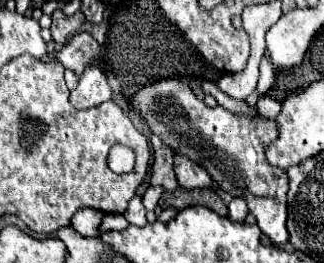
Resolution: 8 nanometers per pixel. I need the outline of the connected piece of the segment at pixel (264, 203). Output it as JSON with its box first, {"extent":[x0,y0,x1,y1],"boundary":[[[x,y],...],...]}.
{"extent":[131,77,287,245],"boundary":[[[181,77],[153,79],[131,103],[139,109],[141,117],[145,117],[151,133],[159,135],[165,145],[199,163],[223,191],[233,197],[245,197],[249,213],[255,215],[257,225],[273,245],[287,243],[287,173],[265,159],[267,145],[277,139],[275,121],[237,117],[219,105],[207,107],[193,95],[191,87],[179,79]]]}

